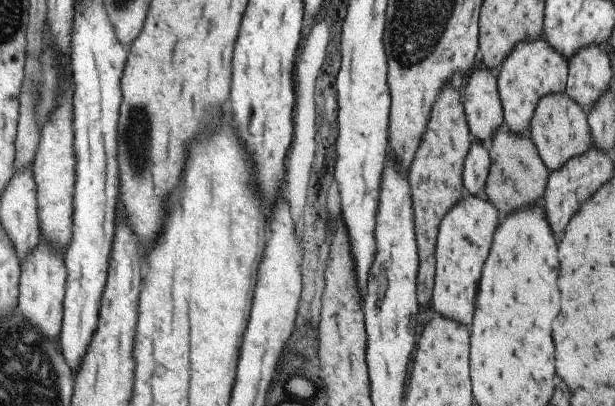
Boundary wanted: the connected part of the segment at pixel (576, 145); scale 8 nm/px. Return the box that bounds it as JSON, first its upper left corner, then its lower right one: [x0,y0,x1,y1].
[527,91,592,172]

